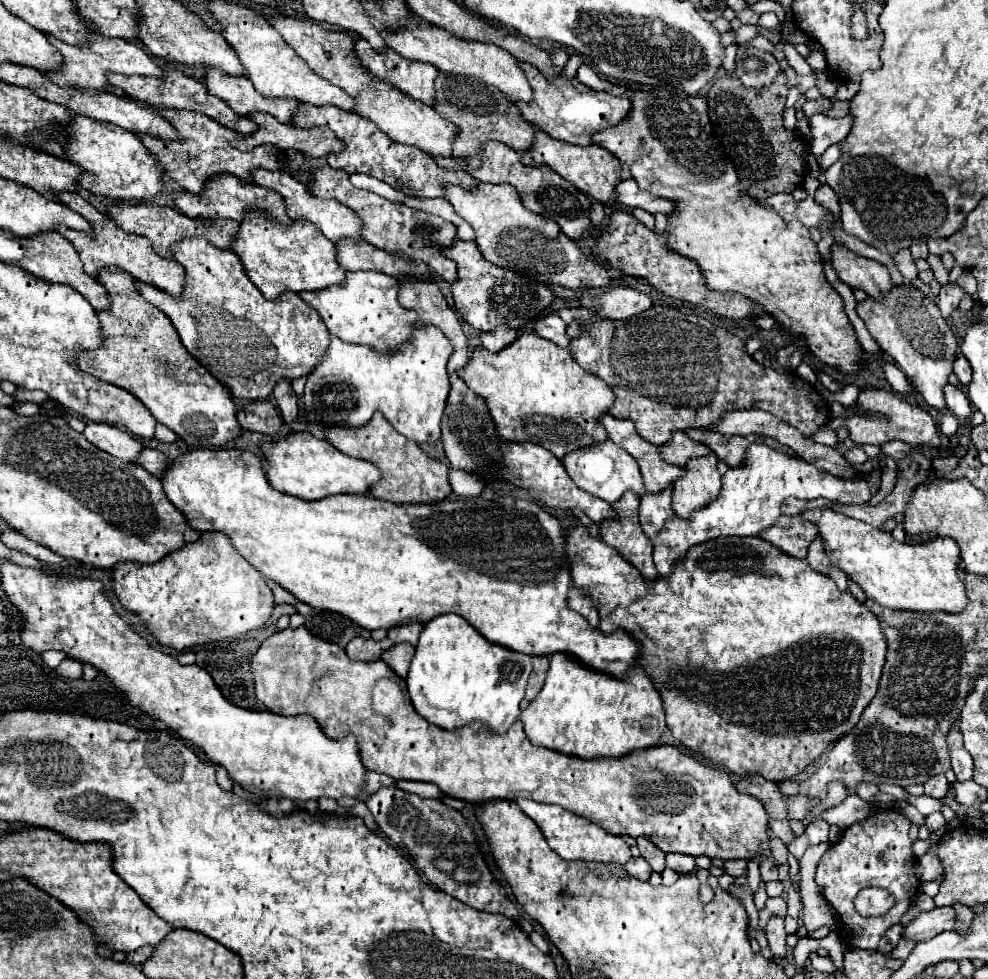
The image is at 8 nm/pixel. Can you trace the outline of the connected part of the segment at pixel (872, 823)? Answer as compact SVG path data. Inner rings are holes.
M878 811L872 817L854 823L842 835L842 839L826 851L816 869L816 883L822 889L826 901L836 909L840 917L840 935L848 947L876 949L880 937L888 927L896 925L908 911L912 897L920 889L920 881L914 875L914 853L908 837L910 821L896 811ZM864 887L882 887L896 897L896 905L882 917L862 917L854 909L854 897Z

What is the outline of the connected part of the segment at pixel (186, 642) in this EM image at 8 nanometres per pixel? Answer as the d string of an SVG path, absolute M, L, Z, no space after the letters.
M218 531L202 533L198 541L150 565L122 561L114 567L112 581L122 607L136 613L160 645L176 651L258 629L274 611L274 597L264 577Z

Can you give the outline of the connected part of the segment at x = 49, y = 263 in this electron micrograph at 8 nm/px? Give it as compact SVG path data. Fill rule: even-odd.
M44 231L42 235L36 235L32 239L24 239L24 257L18 261L18 265L44 279L44 281L50 281L50 283L66 283L70 285L72 289L76 289L94 309L106 309L108 305L108 295L104 291L104 287L90 275L86 275L84 267L82 267L82 261L78 259L78 253L76 249L72 247L72 243L68 243L68 239L64 239L60 233L56 231Z

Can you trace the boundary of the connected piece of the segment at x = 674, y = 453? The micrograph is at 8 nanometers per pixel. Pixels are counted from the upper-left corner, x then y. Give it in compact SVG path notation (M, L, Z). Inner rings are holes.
M674 431L670 441L658 449L660 449L662 459L674 465L680 465L680 467L692 457L702 457L710 453L706 447L702 447L702 443L694 443L684 431Z

